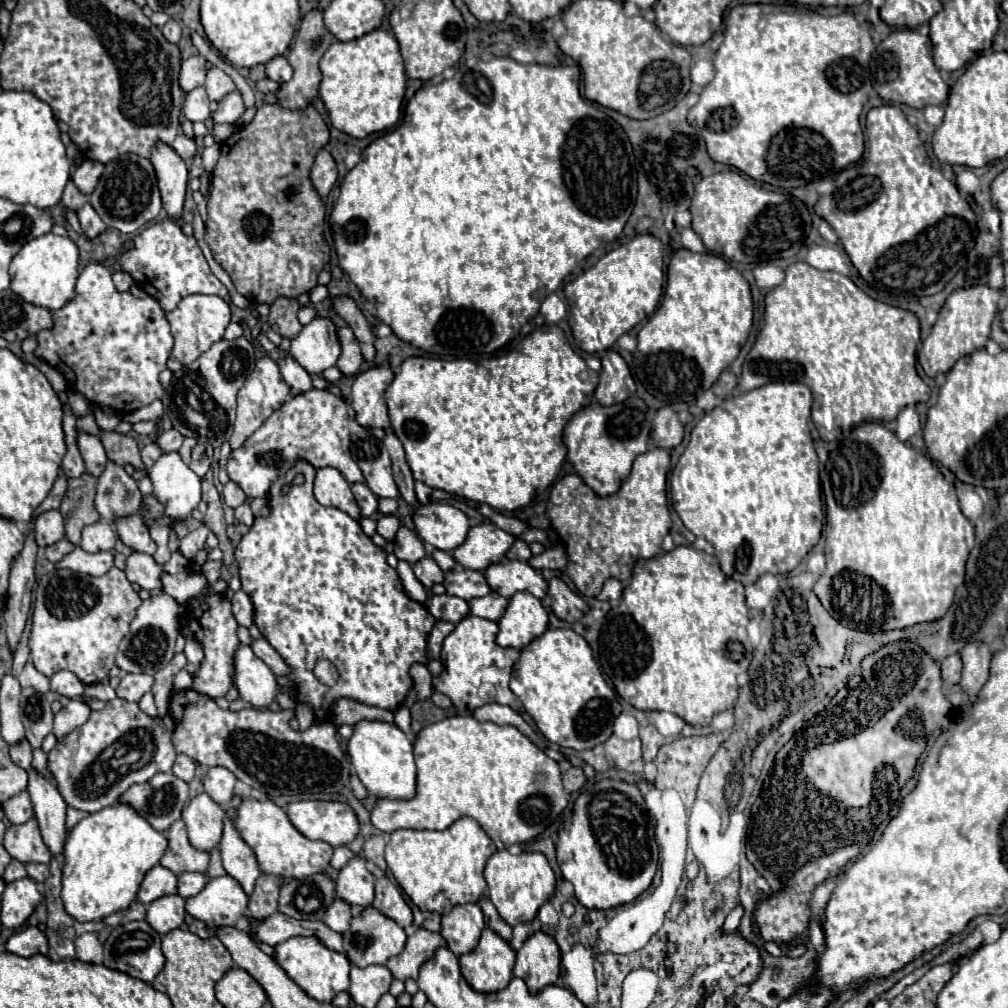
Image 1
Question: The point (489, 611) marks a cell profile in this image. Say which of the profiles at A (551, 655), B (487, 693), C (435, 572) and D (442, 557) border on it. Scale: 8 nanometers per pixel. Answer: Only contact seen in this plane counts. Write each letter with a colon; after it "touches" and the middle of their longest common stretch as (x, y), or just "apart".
A: apart
B: touches (482, 618)
C: apart
D: apart

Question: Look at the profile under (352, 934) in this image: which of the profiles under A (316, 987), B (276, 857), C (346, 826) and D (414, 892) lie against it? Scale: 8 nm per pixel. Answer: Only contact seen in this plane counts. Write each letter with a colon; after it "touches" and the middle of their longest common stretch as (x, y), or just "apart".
A: touches (347, 958)
B: apart
C: apart
D: apart

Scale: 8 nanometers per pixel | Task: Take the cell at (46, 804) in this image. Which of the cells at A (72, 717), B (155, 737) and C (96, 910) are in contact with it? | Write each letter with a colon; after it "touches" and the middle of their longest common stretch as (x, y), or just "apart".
A: apart
B: touches (60, 794)
C: touches (64, 844)

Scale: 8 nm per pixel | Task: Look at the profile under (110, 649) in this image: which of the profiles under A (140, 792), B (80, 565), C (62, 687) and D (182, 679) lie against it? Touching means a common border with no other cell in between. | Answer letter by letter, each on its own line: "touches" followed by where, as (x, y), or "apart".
A: apart
B: touches (82, 572)
C: touches (71, 672)
D: apart

